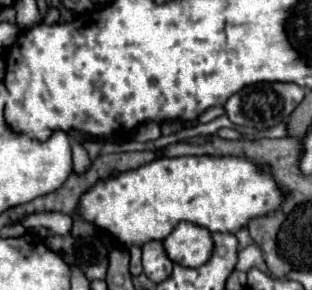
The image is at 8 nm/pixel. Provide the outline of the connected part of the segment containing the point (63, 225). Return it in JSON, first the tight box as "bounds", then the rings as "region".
{"bounds":[20,212,72,234],"region":[[[36,212],[36,214],[28,214],[20,220],[20,224],[24,228],[48,228],[56,234],[70,234],[72,230],[72,218],[68,214],[60,214],[60,212]]]}

